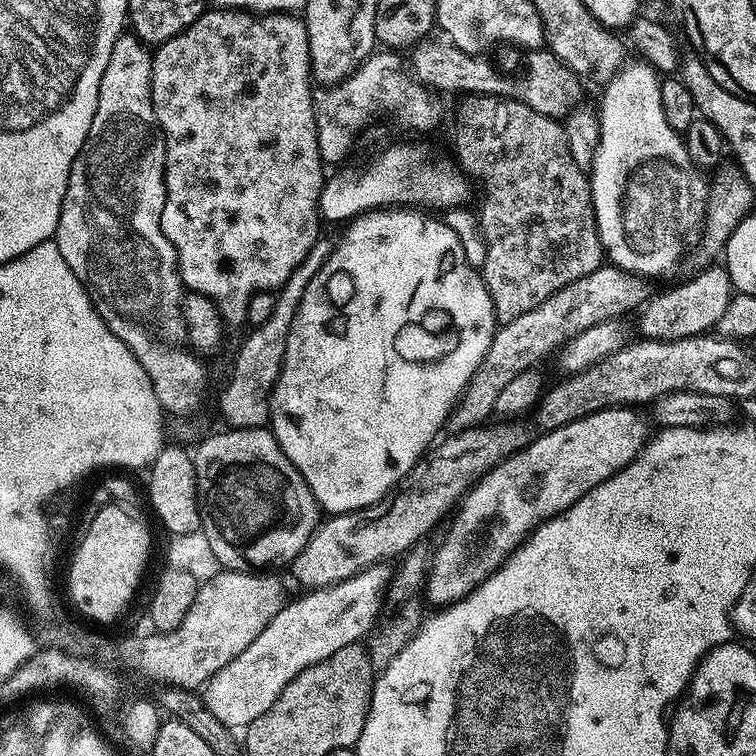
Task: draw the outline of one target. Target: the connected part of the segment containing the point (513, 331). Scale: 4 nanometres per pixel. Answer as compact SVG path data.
M601 266L586 278L578 278L578 282L570 282L570 286L550 294L542 306L526 310L526 314L514 318L514 322L500 324L490 342L490 350L486 350L486 358L482 358L478 370L474 370L463 396L456 401L448 416L447 431L457 434L483 425L487 421L484 419L495 413L498 394L502 394L502 390L506 390L506 385L513 378L518 378L518 374L527 368L536 368L543 356L550 355L555 348L556 351L561 349L582 330L620 318L620 315L632 312L636 307L639 309L646 300L643 284L639 277L620 268Z

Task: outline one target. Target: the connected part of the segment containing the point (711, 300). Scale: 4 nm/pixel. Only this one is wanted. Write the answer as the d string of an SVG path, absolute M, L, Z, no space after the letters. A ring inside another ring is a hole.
M708 268L705 272L698 273L693 280L647 301L643 309L645 335L663 342L711 333L719 325L722 314L726 314L733 295L732 279L728 276L727 268Z

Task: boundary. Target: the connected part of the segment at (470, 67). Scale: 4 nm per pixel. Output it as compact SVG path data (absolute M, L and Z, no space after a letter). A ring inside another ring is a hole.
M425 38L411 47L408 66L411 75L417 83L426 88L439 92L472 92L474 96L490 95L504 98L508 88L512 88L513 73L501 73L484 56L483 53L474 53L454 47L451 42L441 40L438 42L433 38Z

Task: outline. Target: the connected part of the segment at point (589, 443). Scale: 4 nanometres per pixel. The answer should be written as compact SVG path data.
M632 406L603 408L560 428L545 431L540 434L544 436L537 440L535 437L513 456L506 457L501 464L491 468L467 497L463 505L465 508L452 528L452 537L439 554L437 562L435 559L426 585L427 595L432 595L440 604L448 604L467 595L489 573L495 572L507 560L509 553L528 539L528 533L545 524L551 516L574 506L574 502L594 490L594 486L606 482L611 476L617 476L649 443L648 424L640 412L643 411Z

